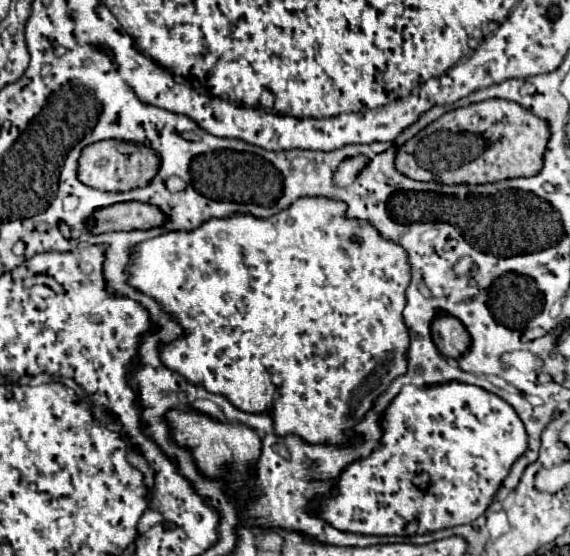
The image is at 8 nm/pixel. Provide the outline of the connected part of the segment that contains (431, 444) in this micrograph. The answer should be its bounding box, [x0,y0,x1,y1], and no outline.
[310,380,528,536]

